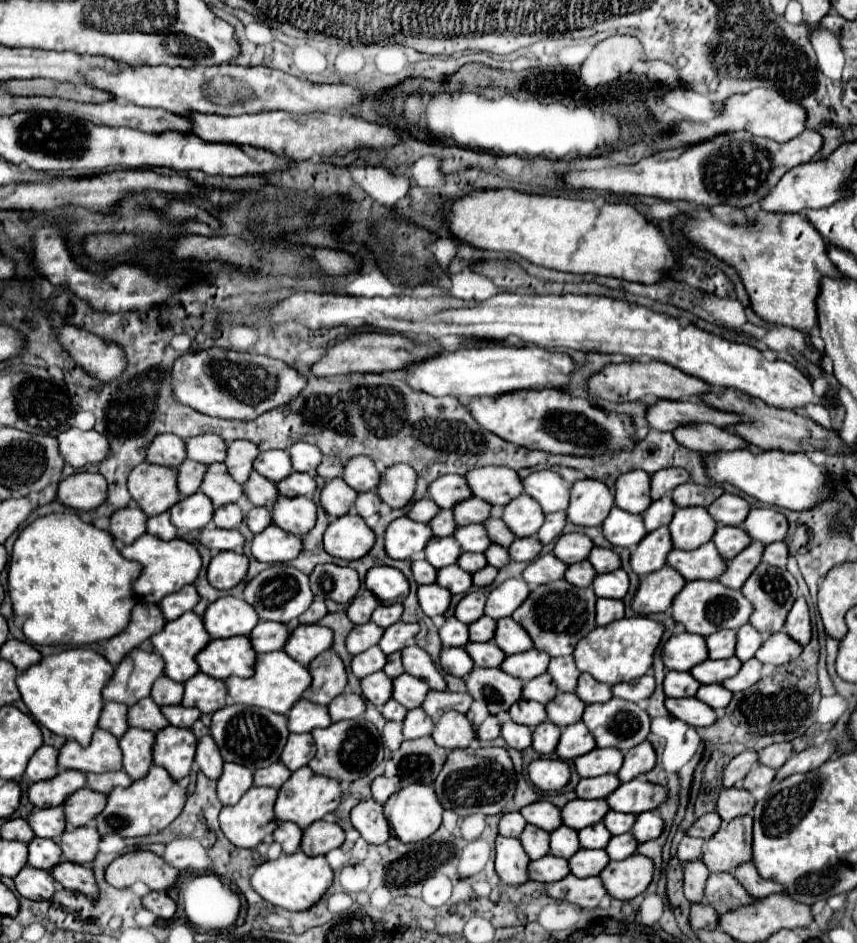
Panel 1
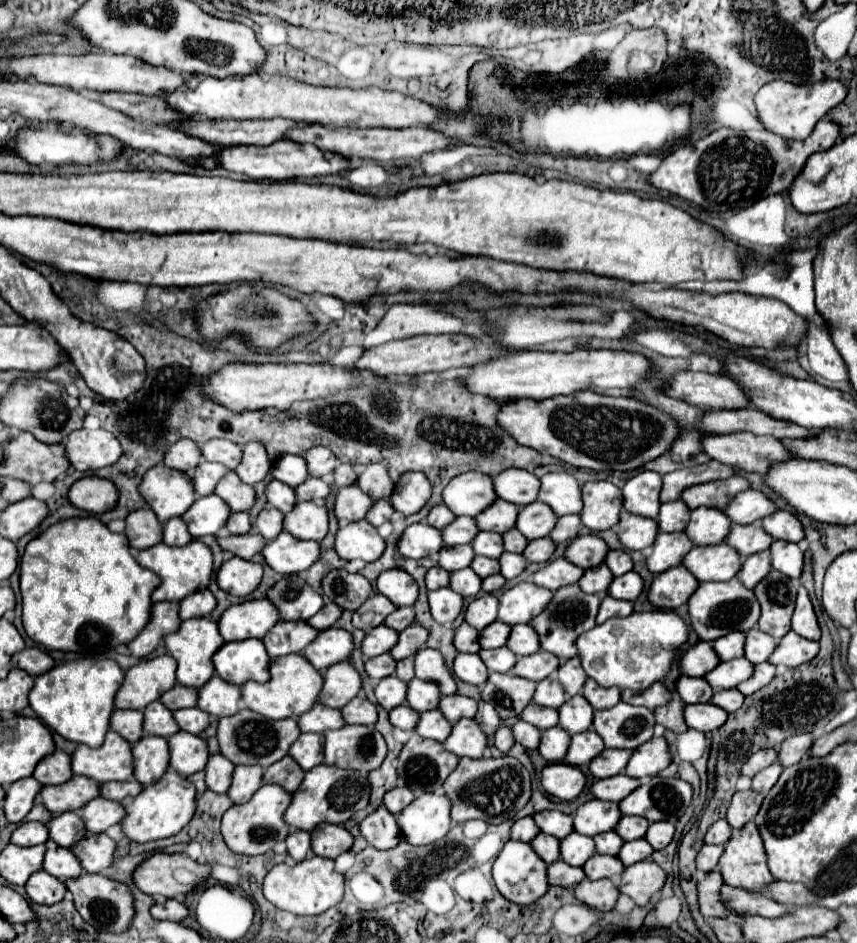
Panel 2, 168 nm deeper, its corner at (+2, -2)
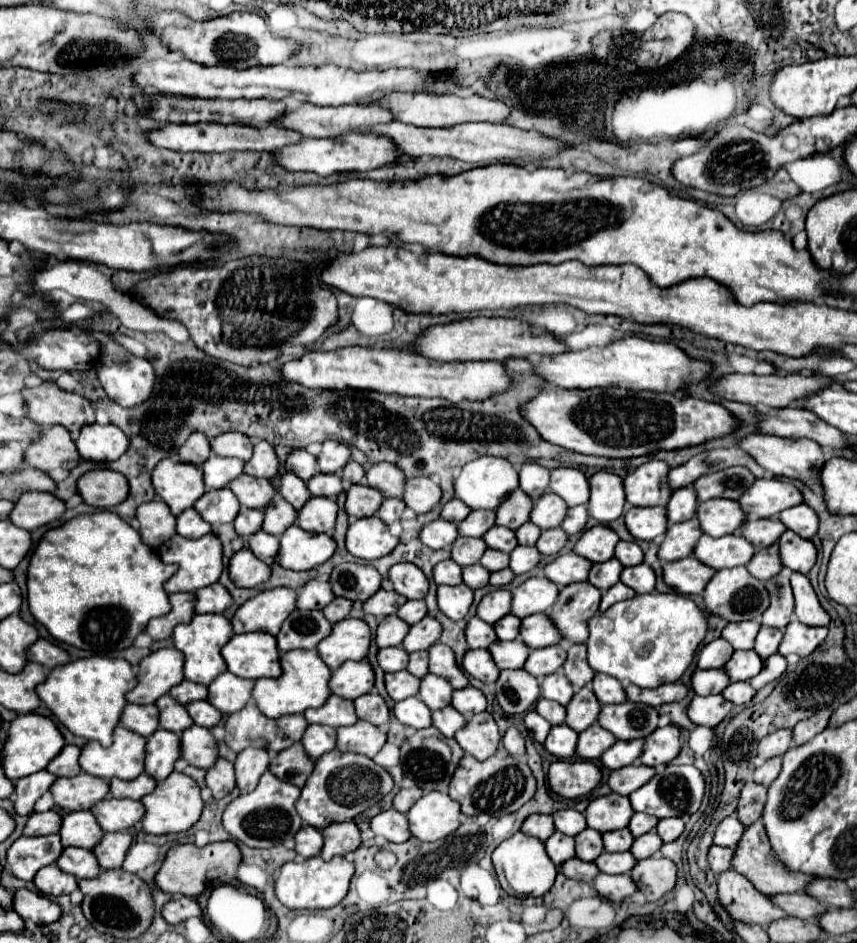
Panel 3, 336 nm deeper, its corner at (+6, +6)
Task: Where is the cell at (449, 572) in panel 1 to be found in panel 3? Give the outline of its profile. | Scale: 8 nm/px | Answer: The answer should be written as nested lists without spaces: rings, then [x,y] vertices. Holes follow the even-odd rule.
[[[481,564],[465,566],[463,568],[463,584],[467,584],[471,590],[483,588],[489,584],[489,572]]]

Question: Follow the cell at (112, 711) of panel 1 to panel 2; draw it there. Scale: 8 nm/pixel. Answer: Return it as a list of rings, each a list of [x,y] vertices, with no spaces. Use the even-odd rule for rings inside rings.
[[[115,710],[111,728],[121,734],[127,742],[135,744],[143,738],[143,712],[139,710]]]

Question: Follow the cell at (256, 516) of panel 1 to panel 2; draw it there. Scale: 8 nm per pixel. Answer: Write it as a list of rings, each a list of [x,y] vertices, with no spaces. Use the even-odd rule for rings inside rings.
[[[265,508],[257,518],[257,528],[267,540],[275,540],[283,532],[283,518],[283,512],[275,508]]]

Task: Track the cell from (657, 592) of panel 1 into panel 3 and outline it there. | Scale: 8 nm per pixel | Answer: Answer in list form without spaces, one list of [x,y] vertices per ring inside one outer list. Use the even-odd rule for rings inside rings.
[[[687,556],[685,560],[667,562],[663,566],[663,580],[669,588],[673,588],[679,594],[701,594],[715,574],[713,568],[701,564],[697,558]]]

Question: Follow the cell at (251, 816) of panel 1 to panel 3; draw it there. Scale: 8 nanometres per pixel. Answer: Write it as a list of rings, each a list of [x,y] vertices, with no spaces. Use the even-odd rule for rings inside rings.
[[[265,772],[257,784],[257,788],[249,794],[237,796],[227,804],[223,812],[223,828],[231,834],[233,840],[247,844],[249,848],[271,848],[277,846],[287,834],[295,834],[303,820],[295,812],[295,800],[301,790],[289,782],[281,782],[271,772]]]

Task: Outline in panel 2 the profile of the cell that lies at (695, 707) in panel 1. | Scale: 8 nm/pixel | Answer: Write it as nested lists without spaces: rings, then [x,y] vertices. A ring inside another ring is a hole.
[[[689,704],[685,708],[685,722],[689,728],[699,732],[711,732],[723,726],[727,712],[715,704]]]

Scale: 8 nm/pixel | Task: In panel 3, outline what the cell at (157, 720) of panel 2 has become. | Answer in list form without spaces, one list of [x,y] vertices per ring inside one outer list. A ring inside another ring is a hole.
[[[169,694],[161,696],[155,702],[155,706],[159,708],[159,726],[165,728],[165,730],[181,734],[183,730],[187,730],[193,724],[193,720],[187,714],[185,706],[181,706],[179,702],[175,702]]]

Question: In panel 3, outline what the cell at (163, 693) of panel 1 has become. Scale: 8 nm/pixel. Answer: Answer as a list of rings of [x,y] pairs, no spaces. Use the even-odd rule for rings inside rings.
[[[183,680],[181,684],[177,684],[169,690],[169,696],[181,704],[189,704],[193,700],[205,700],[207,698],[207,686]]]

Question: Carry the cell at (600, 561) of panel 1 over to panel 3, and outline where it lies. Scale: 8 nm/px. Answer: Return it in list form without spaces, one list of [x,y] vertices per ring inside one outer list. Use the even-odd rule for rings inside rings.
[[[619,542],[615,546],[615,556],[623,566],[637,566],[643,562],[643,552],[635,542]]]

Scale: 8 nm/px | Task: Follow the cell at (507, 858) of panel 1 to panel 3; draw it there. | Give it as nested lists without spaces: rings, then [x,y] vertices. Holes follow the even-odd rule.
[[[515,832],[511,838],[503,840],[493,850],[491,860],[499,876],[501,888],[511,896],[543,896],[553,886],[557,876],[557,866],[549,860],[543,842],[523,832]]]

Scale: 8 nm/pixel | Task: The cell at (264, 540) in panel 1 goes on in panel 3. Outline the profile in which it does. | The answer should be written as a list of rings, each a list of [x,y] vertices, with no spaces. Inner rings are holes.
[[[289,526],[279,538],[277,564],[287,570],[311,570],[325,562],[335,552],[335,542],[327,534],[305,532],[299,526]]]

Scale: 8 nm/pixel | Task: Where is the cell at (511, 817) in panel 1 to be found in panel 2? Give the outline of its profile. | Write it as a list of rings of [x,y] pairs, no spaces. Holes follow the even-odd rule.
[[[527,816],[527,818],[521,818],[513,824],[511,838],[521,840],[521,842],[531,842],[539,832],[541,832],[541,828],[535,824],[535,820],[531,816]]]

